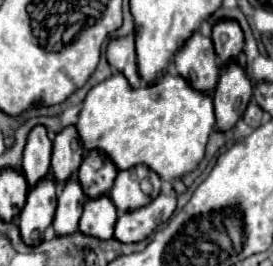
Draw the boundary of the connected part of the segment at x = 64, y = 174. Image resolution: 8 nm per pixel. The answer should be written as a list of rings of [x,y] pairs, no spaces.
[[[67,127],[59,131],[53,141],[51,175],[55,175],[57,183],[67,183],[71,175],[77,175],[79,163],[83,163],[83,145],[79,141],[77,129]]]

